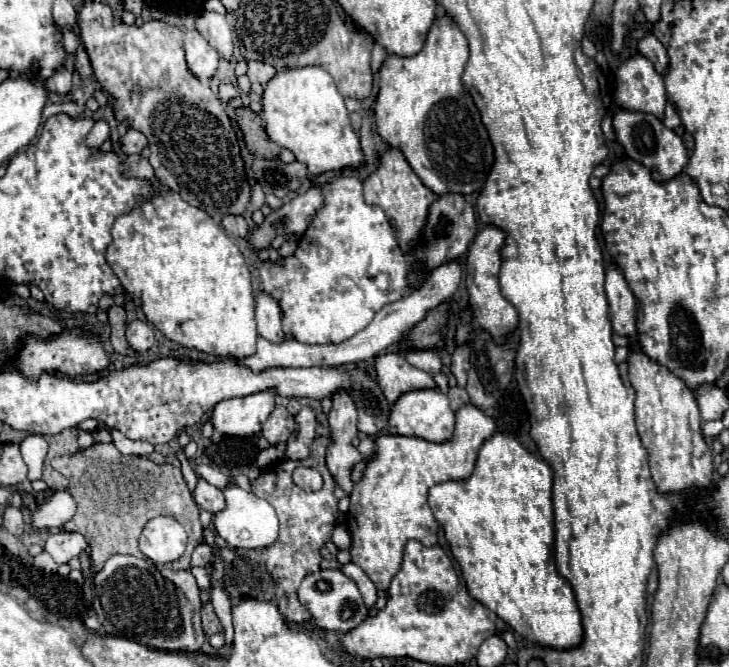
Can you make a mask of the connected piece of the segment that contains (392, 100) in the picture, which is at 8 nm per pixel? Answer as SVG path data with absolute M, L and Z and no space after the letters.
M439 13L417 55L387 55L379 71L379 95L375 101L377 131L391 147L403 151L419 179L437 195L481 191L495 161L487 129L461 81L467 59L469 47L465 35L453 17Z

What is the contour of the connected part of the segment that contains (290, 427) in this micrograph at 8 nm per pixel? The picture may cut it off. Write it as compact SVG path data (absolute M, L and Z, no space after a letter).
M279 405L273 409L269 419L265 421L261 433L271 445L285 445L287 439L295 433L295 429L297 429L295 417L283 405Z

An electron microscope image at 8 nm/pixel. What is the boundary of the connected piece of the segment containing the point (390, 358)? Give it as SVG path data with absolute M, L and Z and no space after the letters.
M399 353L379 355L375 359L375 371L377 371L377 385L391 405L405 391L435 387L429 373L415 369Z

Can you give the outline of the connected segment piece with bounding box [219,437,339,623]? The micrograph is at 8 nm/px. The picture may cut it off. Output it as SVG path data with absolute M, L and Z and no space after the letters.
M323 437L315 439L311 447L311 455L303 459L305 467L313 467L323 475L325 485L321 491L305 493L303 489L295 487L291 473L297 465L301 465L301 461L291 461L291 459L281 461L271 471L263 471L251 483L253 493L269 501L277 511L281 521L281 531L279 531L279 541L275 541L271 549L263 549L263 551L241 551L241 549L227 549L227 547L219 549L225 561L225 577L223 577L225 589L233 601L247 599L247 597L267 599L267 601L273 601L279 607L279 611L285 615L285 619L291 623L305 623L311 619L311 613L307 611L307 607L303 607L297 599L297 589L309 573L319 571L319 565L323 561L321 547L331 541L331 531L337 527L337 515L339 515L339 509L337 509L339 501L335 497L337 479L331 475L325 463L329 443L331 441Z

